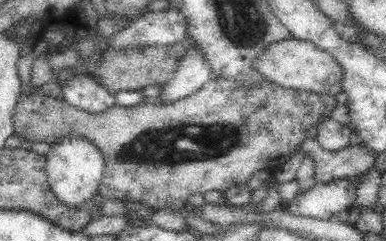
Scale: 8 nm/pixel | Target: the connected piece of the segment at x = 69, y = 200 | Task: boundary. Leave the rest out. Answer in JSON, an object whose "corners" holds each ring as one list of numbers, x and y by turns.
{"corners":[[62,137,56,141,56,145,50,149,48,155,48,165,46,165,46,175,48,175,48,187,50,193,56,195,56,199,66,205,66,209,78,211,94,199,100,193,100,187,104,183,104,173,106,173,106,161,102,153,90,145,88,139,80,137]]}

